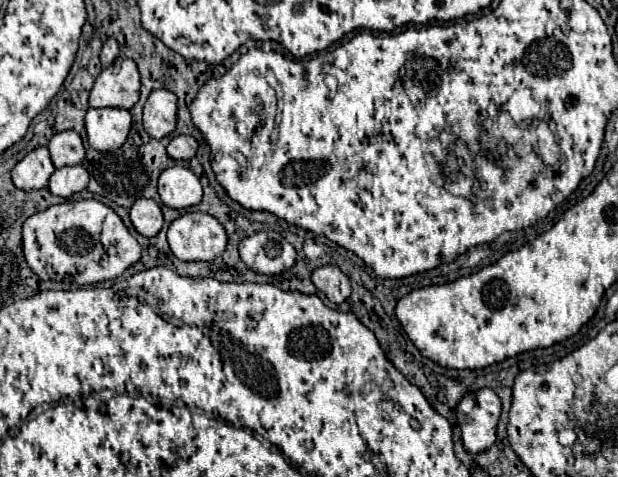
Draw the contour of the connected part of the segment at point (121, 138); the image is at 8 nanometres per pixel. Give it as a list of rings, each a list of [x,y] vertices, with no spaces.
[[[88,109],[86,135],[96,151],[116,151],[126,141],[132,127],[132,115],[126,109]]]

